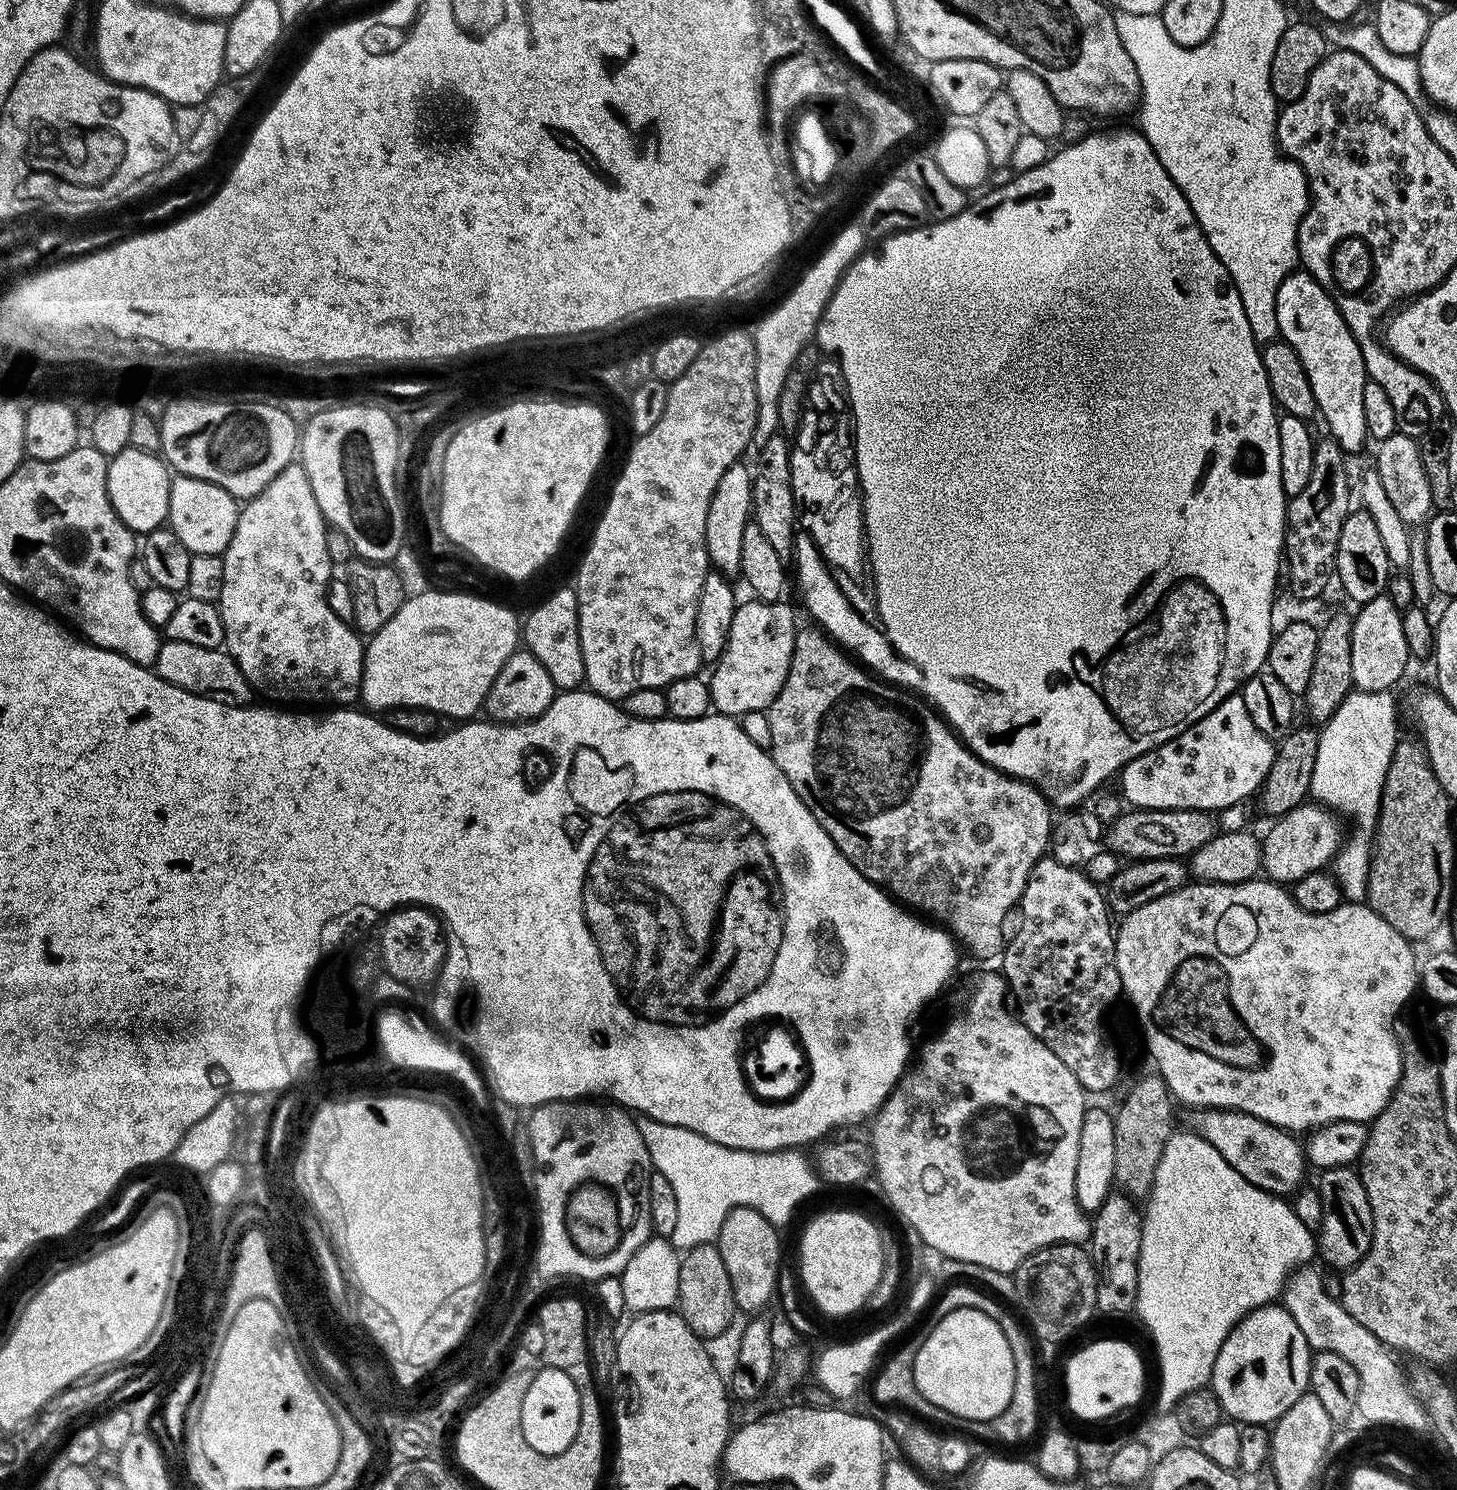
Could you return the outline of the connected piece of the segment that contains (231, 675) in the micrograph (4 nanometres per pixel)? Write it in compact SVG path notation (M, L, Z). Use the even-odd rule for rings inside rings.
M165 639L161 643L154 671L157 676L170 682L170 686L178 686L190 694L198 694L239 708L247 708L253 703L252 684L242 674L238 662L234 662L234 658L220 648L203 648L193 646L190 642Z

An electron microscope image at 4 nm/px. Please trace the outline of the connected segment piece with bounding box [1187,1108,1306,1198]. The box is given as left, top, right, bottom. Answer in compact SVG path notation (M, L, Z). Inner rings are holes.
M1197 1108L1187 1114L1187 1127L1210 1142L1210 1146L1214 1146L1214 1150L1218 1150L1218 1154L1222 1154L1222 1158L1226 1158L1226 1162L1246 1178L1246 1182L1281 1198L1300 1191L1305 1183L1306 1148L1301 1141L1300 1144L1296 1141L1299 1139L1293 1133L1270 1122L1262 1122L1262 1118L1225 1108Z

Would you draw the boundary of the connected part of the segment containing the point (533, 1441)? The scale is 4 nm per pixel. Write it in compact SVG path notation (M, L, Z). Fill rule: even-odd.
M541 1368L527 1381L522 1398L522 1434L529 1448L543 1456L557 1456L574 1442L580 1425L580 1399L574 1382L562 1370Z

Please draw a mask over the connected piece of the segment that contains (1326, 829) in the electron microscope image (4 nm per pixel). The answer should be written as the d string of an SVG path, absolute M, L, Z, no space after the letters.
M1305 802L1279 817L1268 833L1263 833L1260 849L1260 867L1267 879L1285 886L1293 886L1308 874L1327 869L1336 859L1346 832L1340 829L1341 819L1329 809L1315 803Z

